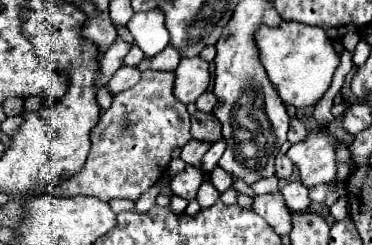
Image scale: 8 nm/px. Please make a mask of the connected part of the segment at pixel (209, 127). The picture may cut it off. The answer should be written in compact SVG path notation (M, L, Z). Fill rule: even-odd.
M196 111L192 115L192 135L200 141L218 141L222 137L220 121L214 117L214 113Z

